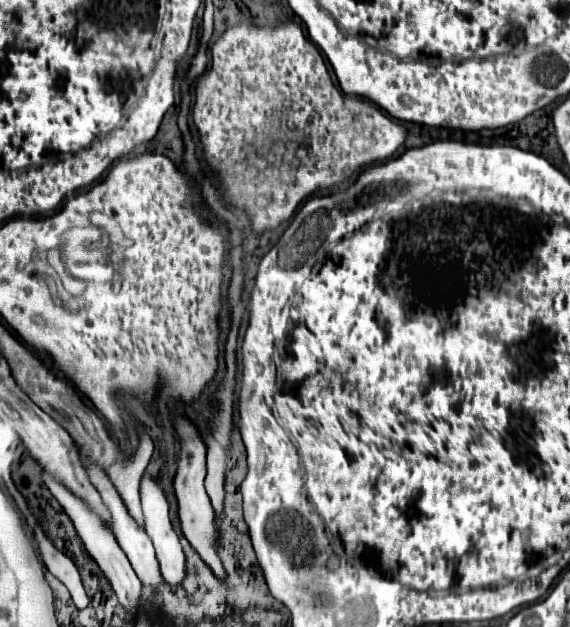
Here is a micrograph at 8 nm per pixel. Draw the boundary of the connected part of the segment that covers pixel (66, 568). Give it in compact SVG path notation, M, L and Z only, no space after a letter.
M34 522L32 530L34 530L38 550L40 550L40 560L44 562L46 570L50 574L54 574L68 588L76 608L86 608L90 604L90 598L82 586L82 580L80 580L80 574L78 574L78 568L74 566L74 562L66 554L62 554L60 550L54 548L54 544L46 538L40 524Z

